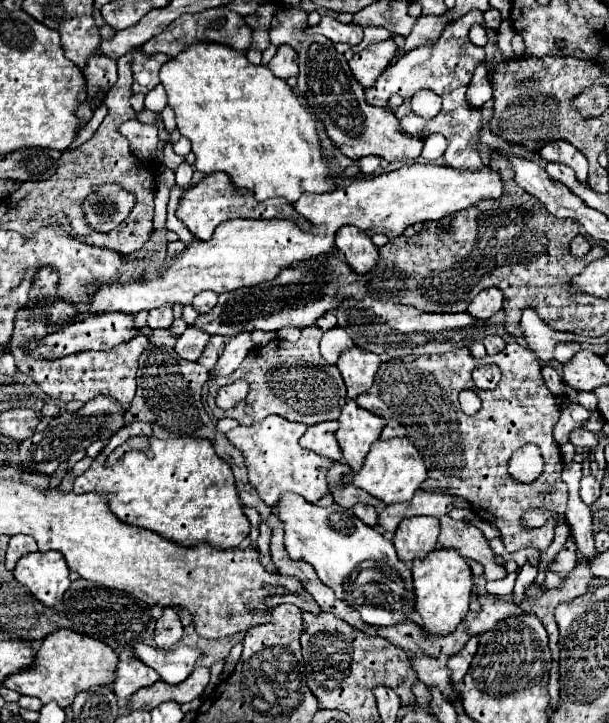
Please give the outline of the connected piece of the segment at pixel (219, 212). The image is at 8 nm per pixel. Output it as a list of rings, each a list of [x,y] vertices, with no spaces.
[[[213,173],[203,177],[197,185],[189,187],[185,195],[181,197],[177,217],[185,223],[185,227],[201,241],[211,239],[215,227],[227,219],[291,219],[295,225],[299,225],[303,231],[311,229],[311,223],[303,219],[299,213],[295,213],[293,205],[287,203],[285,199],[269,199],[269,201],[255,201],[253,193],[247,193],[247,189],[239,189],[237,185],[231,187],[231,177],[227,173]]]

